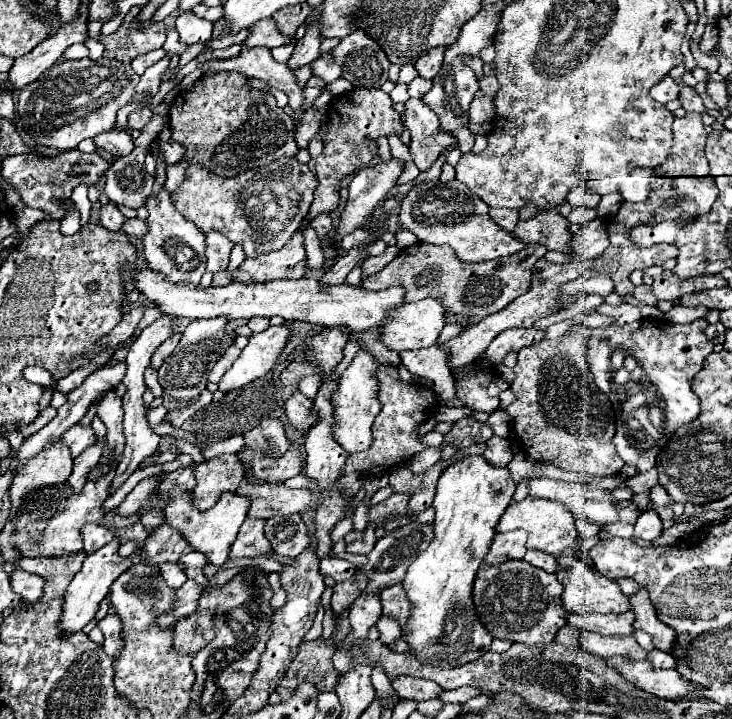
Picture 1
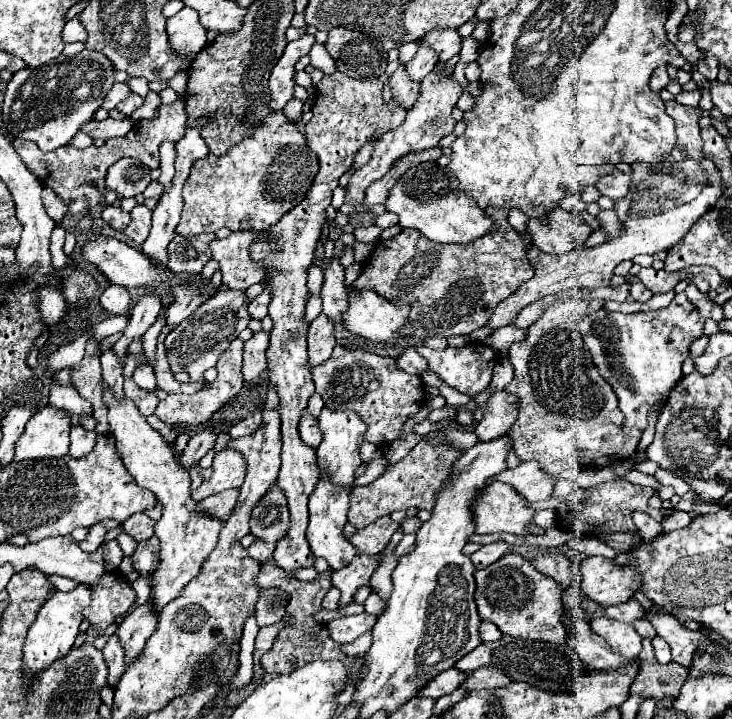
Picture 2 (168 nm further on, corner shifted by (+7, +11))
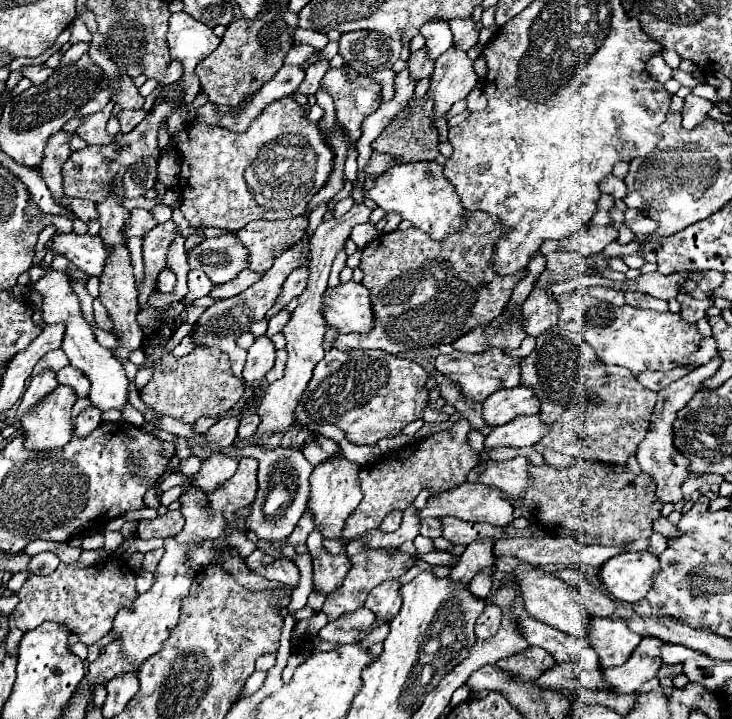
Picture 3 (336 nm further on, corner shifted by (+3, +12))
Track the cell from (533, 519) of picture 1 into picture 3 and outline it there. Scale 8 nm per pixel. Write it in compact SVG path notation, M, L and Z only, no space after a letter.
M464 482L460 486L454 486L450 490L444 490L436 496L430 496L426 506L418 512L420 519L426 517L442 518L442 516L454 516L466 522L488 522L494 526L508 526L514 516L512 516L514 508L510 502L504 500L504 492L496 490L496 488L484 488L484 484L470 484Z

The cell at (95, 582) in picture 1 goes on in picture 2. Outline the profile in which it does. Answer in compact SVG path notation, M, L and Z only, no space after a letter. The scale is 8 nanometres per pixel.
M78 583L68 593L54 589L54 593L46 599L42 609L38 611L38 617L32 623L26 637L24 671L28 673L28 677L48 667L52 661L56 661L56 657L64 657L64 653L68 653L68 649L74 645L74 639L78 635L78 627L82 623L82 611L84 607L90 605L90 601L92 601L92 589L86 583Z

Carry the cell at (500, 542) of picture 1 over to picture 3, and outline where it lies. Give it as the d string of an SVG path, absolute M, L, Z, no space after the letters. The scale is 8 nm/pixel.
M484 574L474 576L472 582L470 582L470 586L468 586L468 590L470 590L470 594L474 598L482 598L484 600L492 592L492 578L490 576L484 576Z

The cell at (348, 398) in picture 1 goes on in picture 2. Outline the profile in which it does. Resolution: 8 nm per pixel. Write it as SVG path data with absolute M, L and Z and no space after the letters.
M324 407L320 417L318 417L318 427L324 435L324 439L322 439L322 443L318 445L318 451L316 451L316 457L318 457L320 465L324 465L330 471L330 477L332 477L334 483L352 487L354 485L354 471L362 463L360 455L358 455L358 449L364 443L366 423L354 411L348 411L348 409L340 411L340 409Z

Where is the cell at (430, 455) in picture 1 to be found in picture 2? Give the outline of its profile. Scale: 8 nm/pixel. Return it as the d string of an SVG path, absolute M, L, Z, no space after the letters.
M420 439L418 445L402 461L398 461L390 471L380 475L374 483L352 489L348 523L352 523L356 529L364 529L366 525L374 523L376 519L392 511L406 511L408 507L430 511L434 505L434 493L444 483L444 477L448 477L452 461L456 457L458 457L458 451L448 447L446 443L440 447L434 447L426 439Z

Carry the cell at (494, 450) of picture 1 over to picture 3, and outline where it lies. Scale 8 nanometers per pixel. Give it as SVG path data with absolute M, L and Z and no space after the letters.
M526 386L494 392L488 400L484 400L482 406L484 406L484 420L490 426L500 426L506 420L514 420L516 416L540 412L540 400L536 398L534 390Z

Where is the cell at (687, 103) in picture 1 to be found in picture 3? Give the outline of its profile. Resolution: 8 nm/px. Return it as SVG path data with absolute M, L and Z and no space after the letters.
M688 94L684 100L684 108L682 108L682 126L686 130L696 128L698 124L702 124L708 118L708 112L712 110L712 102L698 98L694 94Z

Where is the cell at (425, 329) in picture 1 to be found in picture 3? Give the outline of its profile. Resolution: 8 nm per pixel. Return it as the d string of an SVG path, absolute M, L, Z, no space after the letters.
M356 282L338 284L322 294L322 314L338 334L372 330L370 292Z

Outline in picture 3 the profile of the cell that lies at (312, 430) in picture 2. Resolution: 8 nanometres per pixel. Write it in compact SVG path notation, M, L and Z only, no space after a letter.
M316 436L316 440L312 440L312 444L306 444L302 448L302 454L304 458L312 464L312 466L318 466L320 462L326 462L326 460L332 460L334 456L338 456L340 452L340 446L330 440L330 438L324 438L324 436Z

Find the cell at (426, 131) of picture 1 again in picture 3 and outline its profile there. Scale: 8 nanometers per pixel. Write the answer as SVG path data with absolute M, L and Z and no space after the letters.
M420 48L420 50L412 52L410 58L408 58L408 70L412 72L412 78L416 82L426 78L426 76L430 76L434 72L434 60L430 60L426 54L428 54L428 50Z

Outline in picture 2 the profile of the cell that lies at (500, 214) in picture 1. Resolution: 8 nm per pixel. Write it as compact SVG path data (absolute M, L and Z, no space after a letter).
M488 207L488 209L486 209L486 215L490 215L490 217L496 221L498 227L496 227L496 231L488 233L488 237L482 237L480 241L474 241L472 245L444 245L444 243L434 243L434 241L426 239L418 229L402 229L396 237L386 239L386 241L378 241L374 253L372 253L370 259L364 263L362 273L360 273L360 277L354 281L354 285L356 285L358 289L372 289L372 291L376 291L378 295L382 295L382 297L386 297L386 299L390 299L390 301L396 301L396 303L400 303L400 305L412 305L412 315L414 315L414 319L410 319L408 325L410 325L410 329L412 329L412 337L414 337L414 339L422 339L422 337L470 335L472 331L476 331L476 329L480 329L480 327L486 325L488 315L492 315L492 309L494 309L500 301L504 301L506 297L510 297L522 283L526 283L526 281L532 279L532 275L534 275L534 269L530 267L530 263L528 263L528 259L526 259L526 249L528 249L528 247L526 247L526 239L508 223L508 209L504 209L504 207Z

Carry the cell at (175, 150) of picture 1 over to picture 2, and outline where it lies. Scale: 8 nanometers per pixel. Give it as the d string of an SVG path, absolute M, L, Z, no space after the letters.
M176 99L170 105L162 105L160 113L152 121L140 121L132 127L132 131L126 137L116 137L108 139L102 147L86 147L86 149L76 149L72 145L62 145L54 151L42 153L36 143L24 141L24 139L14 139L14 149L22 157L22 161L28 165L28 169L40 179L42 185L50 187L70 209L70 213L78 215L90 207L94 207L106 193L104 187L104 173L112 163L116 163L122 157L138 157L148 165L150 169L156 169L160 165L158 157L158 145L162 141L180 141L186 131L186 111L184 111L184 101Z

